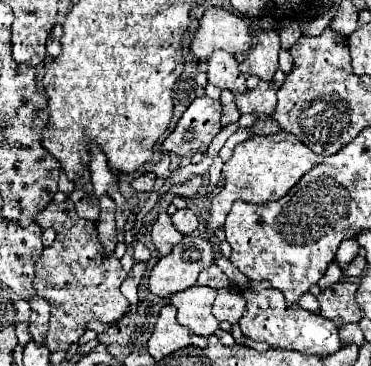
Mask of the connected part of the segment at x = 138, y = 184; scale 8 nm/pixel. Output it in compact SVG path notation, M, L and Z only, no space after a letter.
M148 172L148 174L142 174L140 178L132 180L132 184L130 184L130 186L132 186L136 192L150 192L150 190L152 190L152 186L154 186L154 180L156 180L156 174Z

